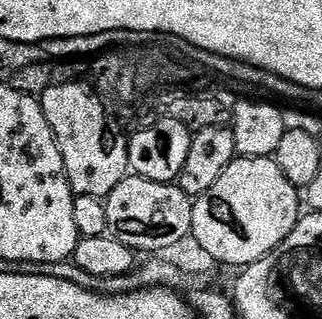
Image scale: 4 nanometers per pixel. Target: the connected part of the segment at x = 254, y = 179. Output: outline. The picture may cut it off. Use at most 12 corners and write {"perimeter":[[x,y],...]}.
{"perimeter":[[238,157],[193,202],[192,240],[254,265],[291,235],[299,191]]}

